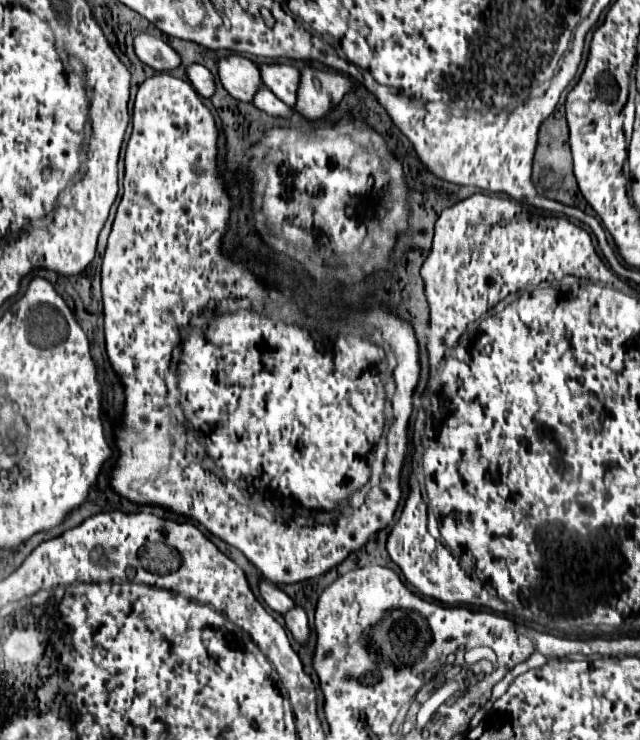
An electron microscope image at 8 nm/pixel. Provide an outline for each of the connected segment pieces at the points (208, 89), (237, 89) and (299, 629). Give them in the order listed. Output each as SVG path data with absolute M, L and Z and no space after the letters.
M188 66L186 76L188 76L190 84L194 86L194 90L200 96L210 98L214 94L214 76L210 74L208 68L204 68L204 66Z
M230 54L224 56L216 62L218 66L218 76L222 86L230 96L242 102L250 102L258 86L262 84L260 72L256 64L240 54Z
M294 606L292 610L288 610L288 612L284 614L284 620L286 620L286 626L288 626L288 630L294 634L294 638L296 638L300 644L304 644L304 642L308 640L308 636L310 636L308 618L306 618L306 612L304 612L304 608L300 608L300 606Z

